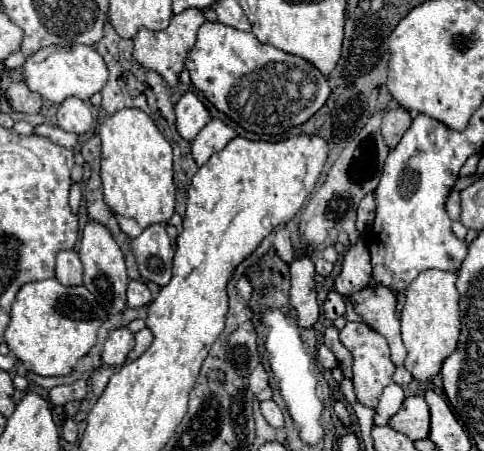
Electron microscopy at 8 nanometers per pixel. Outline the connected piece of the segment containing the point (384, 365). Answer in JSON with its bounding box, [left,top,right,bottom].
[340,323,396,389]

